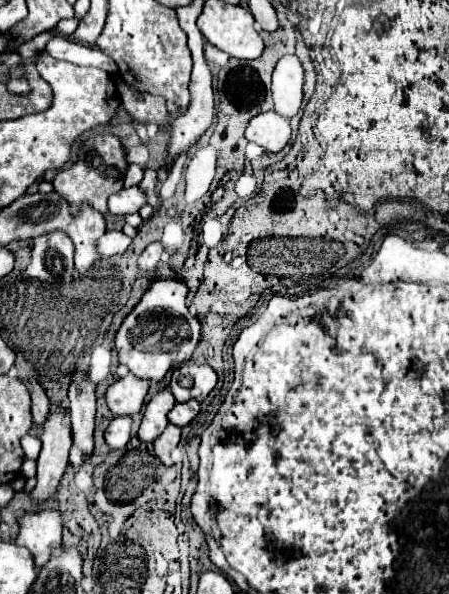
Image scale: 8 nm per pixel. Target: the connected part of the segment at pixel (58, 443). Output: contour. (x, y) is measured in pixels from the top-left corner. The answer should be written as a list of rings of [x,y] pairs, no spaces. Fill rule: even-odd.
[[[50,409],[50,419],[46,419],[46,425],[42,425],[40,441],[42,451],[38,457],[38,483],[32,491],[34,501],[44,501],[54,495],[68,465],[68,449],[72,445],[72,437],[70,423],[66,423],[62,409]]]

